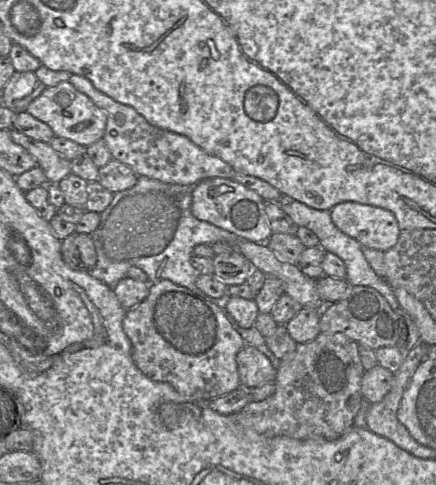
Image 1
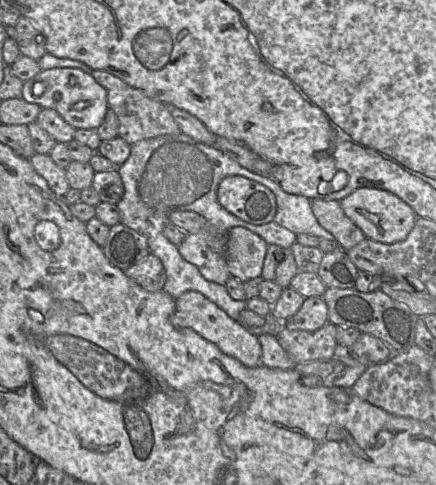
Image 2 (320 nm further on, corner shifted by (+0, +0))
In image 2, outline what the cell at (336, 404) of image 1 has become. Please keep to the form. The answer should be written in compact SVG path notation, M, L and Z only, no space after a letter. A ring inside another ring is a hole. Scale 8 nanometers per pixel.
M328 322L316 331L306 331L290 330L282 323L278 341L297 364L333 358L338 345L336 325Z

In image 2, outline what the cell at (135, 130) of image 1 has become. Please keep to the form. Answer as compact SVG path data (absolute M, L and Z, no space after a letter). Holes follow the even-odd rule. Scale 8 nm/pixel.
M92 69L91 75L107 92L108 107L119 120L118 136L130 145L144 139L181 133L170 110L170 107L176 106L168 106L149 97L107 71Z

